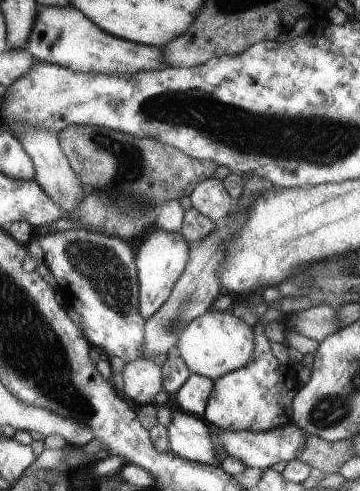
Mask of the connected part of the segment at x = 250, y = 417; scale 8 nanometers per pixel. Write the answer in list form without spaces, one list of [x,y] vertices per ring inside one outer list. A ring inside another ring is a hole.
[[[260,320],[253,327],[253,332],[255,333],[253,359],[243,368],[236,369],[235,372],[215,380],[203,417],[212,428],[232,432],[262,432],[285,427],[294,422],[292,401],[299,390],[298,367],[292,363],[282,365],[273,356]]]

